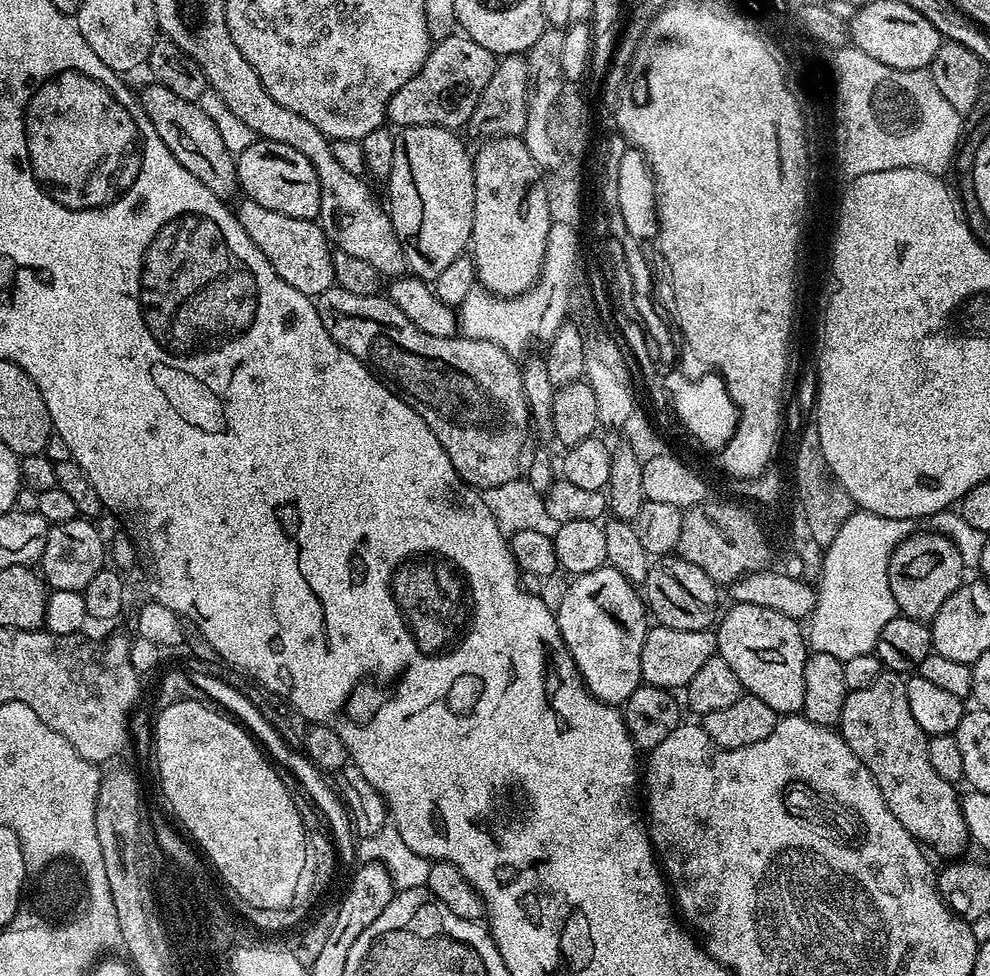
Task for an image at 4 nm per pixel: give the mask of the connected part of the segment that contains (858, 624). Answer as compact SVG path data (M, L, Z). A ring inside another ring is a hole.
M863 510L853 511L852 516L846 518L842 530L838 530L838 538L834 538L834 542L830 542L830 546L823 549L824 564L820 566L818 577L816 609L812 611L810 623L807 625L809 628L806 628L806 643L812 652L832 654L846 661L850 658L858 658L858 654L866 654L875 649L878 634L882 634L882 626L886 626L886 622L890 622L898 615L888 577L892 551L906 537L912 535L913 531L913 521L882 518L878 514Z

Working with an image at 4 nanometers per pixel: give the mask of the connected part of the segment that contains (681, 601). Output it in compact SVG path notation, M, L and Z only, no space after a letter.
M675 554L657 559L649 567L648 576L642 585L642 592L646 597L647 611L667 628L708 630L717 623L716 592L718 592L718 585L706 573L698 570L698 566L681 560Z

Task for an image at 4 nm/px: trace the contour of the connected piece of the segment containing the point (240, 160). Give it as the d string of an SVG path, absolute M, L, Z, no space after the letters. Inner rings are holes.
M256 139L236 156L236 183L239 191L244 192L243 195L247 199L258 202L258 206L266 210L274 210L278 214L303 220L316 220L320 215L320 183L316 168L310 162L310 158L306 158L306 154L298 154L294 146L286 146L277 140Z

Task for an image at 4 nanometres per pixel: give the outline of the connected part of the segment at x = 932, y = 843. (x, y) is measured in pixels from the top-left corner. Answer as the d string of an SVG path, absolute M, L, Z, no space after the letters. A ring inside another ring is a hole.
M881 671L870 686L848 692L838 721L838 731L844 737L846 746L850 746L852 753L864 763L866 770L874 774L882 790L882 798L886 798L886 806L890 806L894 818L898 818L898 822L902 822L902 826L906 826L908 833L925 849L933 848L938 855L948 856L944 858L956 858L964 847L969 847L968 827L960 805L961 793L956 793L957 785L946 782L946 778L939 776L934 766L930 766L929 736L922 726L918 726L918 722L914 722L914 714L910 714L910 698L906 698L906 680L901 673Z

